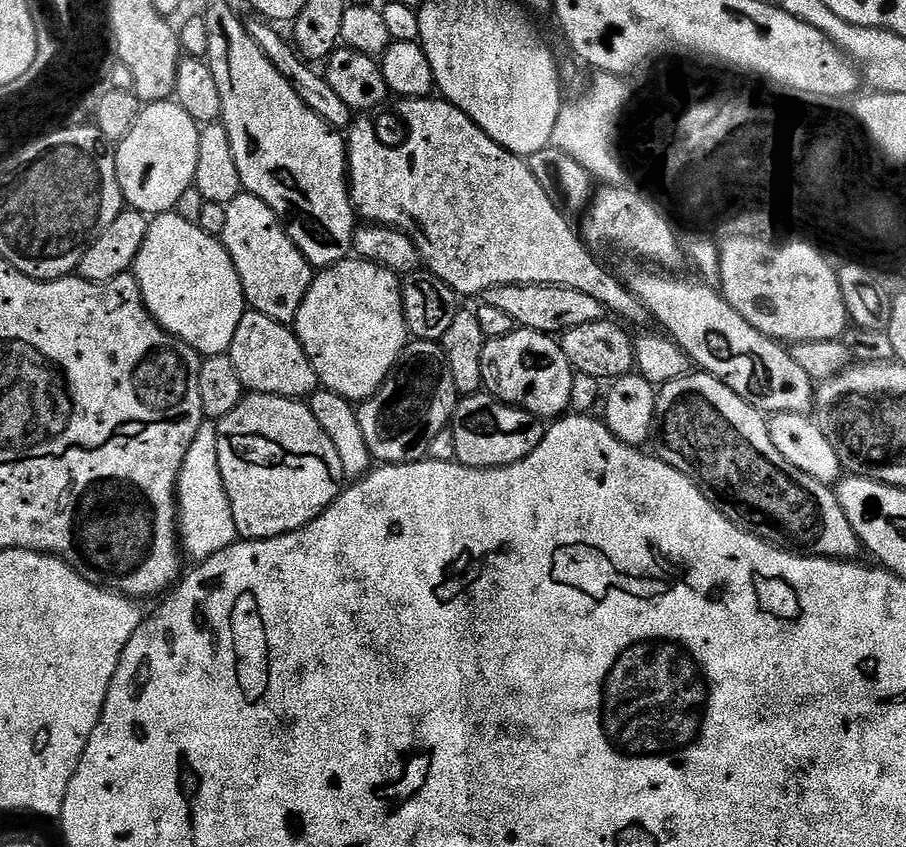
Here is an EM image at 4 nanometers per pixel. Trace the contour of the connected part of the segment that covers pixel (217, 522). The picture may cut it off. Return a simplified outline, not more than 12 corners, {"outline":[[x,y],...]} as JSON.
{"outline":[[216,424],[198,430],[176,483],[192,562],[237,543]]}

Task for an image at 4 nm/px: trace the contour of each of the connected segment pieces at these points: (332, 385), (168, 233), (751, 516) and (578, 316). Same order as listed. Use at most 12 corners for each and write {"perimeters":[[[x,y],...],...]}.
{"perimeters":[[[317,271],[294,331],[327,391],[370,399],[410,342],[397,273]],[[175,211],[148,225],[134,275],[148,312],[201,357],[244,317],[217,237]],[[696,370],[656,393],[655,455],[743,532],[856,560],[829,485]],[[500,284],[482,300],[519,327],[562,334],[606,316],[557,284]]]}

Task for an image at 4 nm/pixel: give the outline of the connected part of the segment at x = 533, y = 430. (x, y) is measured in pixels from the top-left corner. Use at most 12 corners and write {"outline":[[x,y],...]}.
{"outline":[[487,394],[463,397],[456,460],[501,468],[529,456],[545,421]]}

